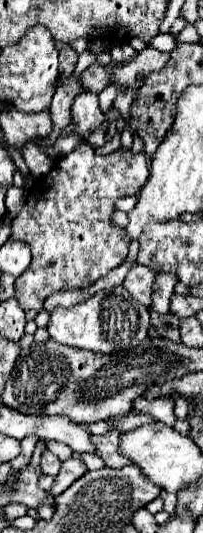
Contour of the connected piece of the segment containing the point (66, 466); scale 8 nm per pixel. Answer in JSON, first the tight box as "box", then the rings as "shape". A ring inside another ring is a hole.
{"box":[51,457,87,495],"shape":[[[71,457],[71,459],[63,461],[61,471],[57,473],[55,483],[53,483],[53,487],[51,487],[51,495],[61,495],[61,493],[63,493],[65,489],[69,489],[79,477],[83,477],[85,471],[87,471],[85,463],[83,463],[81,459],[77,459],[77,457]]]}

